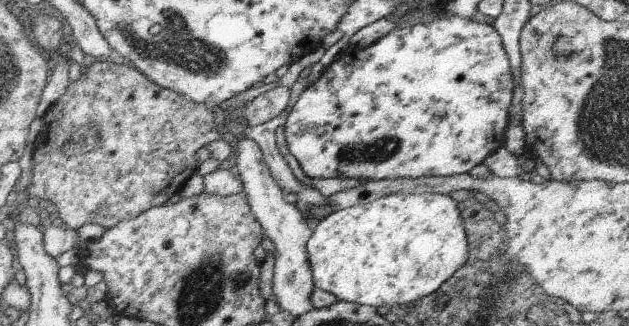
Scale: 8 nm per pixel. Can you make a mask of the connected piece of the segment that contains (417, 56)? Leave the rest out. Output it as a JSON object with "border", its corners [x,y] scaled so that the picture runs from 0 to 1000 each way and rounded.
{"border":[[[714,49],[714,55],[682,55],[677,61],[666,61],[665,67],[657,67],[655,74],[644,74],[642,80],[633,83],[630,92],[622,92],[609,117],[603,117],[596,135],[583,141],[583,147],[556,147],[552,156],[542,163],[541,175],[534,181],[528,196],[517,212],[517,221],[494,258],[491,270],[480,279],[474,294],[474,307],[466,319],[463,347],[453,374],[453,429],[456,436],[456,454],[459,466],[469,482],[479,521],[488,543],[493,546],[536,546],[536,540],[548,540],[548,546],[561,546],[574,555],[580,546],[583,555],[603,555],[603,552],[630,552],[631,546],[680,546],[685,540],[701,540],[714,543],[725,540],[730,534],[741,534],[755,515],[758,506],[765,506],[765,497],[771,491],[777,472],[782,472],[787,460],[798,451],[798,423],[806,408],[808,393],[808,353],[811,344],[811,325],[814,322],[817,288],[817,255],[814,248],[814,227],[811,218],[811,199],[808,190],[806,166],[803,147],[800,144],[797,117],[793,104],[785,92],[781,77],[763,74],[746,61],[746,55],[734,55],[730,49]]]}

